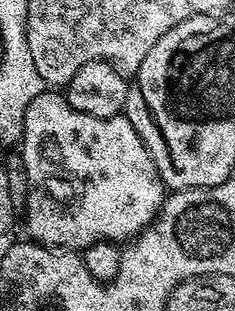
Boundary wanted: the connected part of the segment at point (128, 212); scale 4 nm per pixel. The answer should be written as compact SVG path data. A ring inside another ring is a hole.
M46 89L24 114L24 137L22 140L22 166L28 174L28 198L22 223L28 226L27 238L34 243L51 245L77 253L95 243L131 241L156 220L160 206L164 204L166 190L160 180L160 171L148 152L136 127L121 113L103 119L78 113L56 89Z

